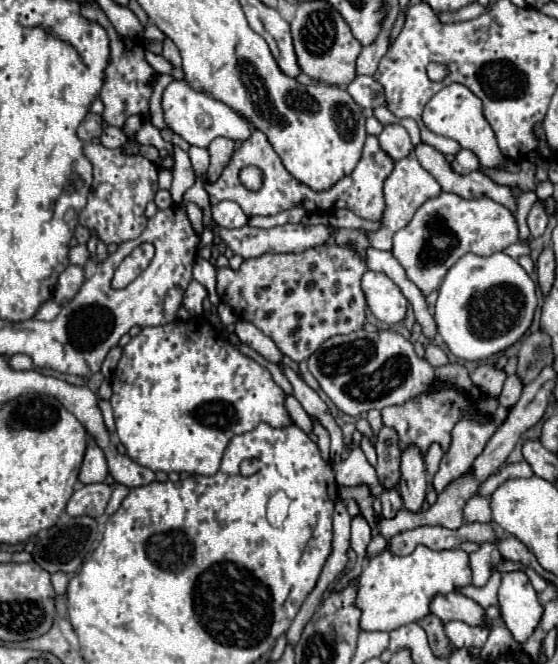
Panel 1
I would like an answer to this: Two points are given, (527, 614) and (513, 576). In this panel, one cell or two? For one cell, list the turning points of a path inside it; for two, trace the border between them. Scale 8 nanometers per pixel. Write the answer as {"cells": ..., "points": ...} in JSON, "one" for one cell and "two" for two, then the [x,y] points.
{"cells":"one","points":[[525,612],[517,584]]}

